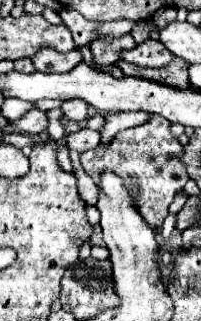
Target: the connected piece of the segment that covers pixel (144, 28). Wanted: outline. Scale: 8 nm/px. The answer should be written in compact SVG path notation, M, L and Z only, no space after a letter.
M146 19L146 21L138 21L136 25L134 25L134 29L132 29L132 37L134 37L134 41L136 43L142 43L142 41L146 41L148 39L148 35L150 35L150 31L152 29L156 29L156 25L154 25L154 21L152 19Z

